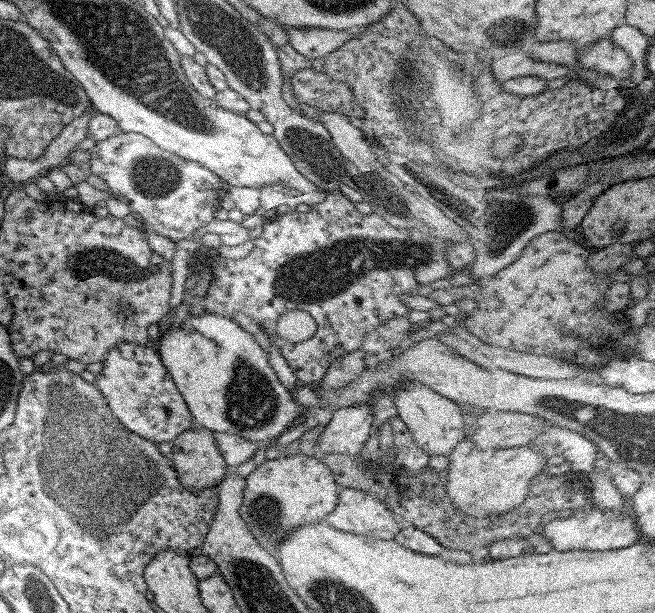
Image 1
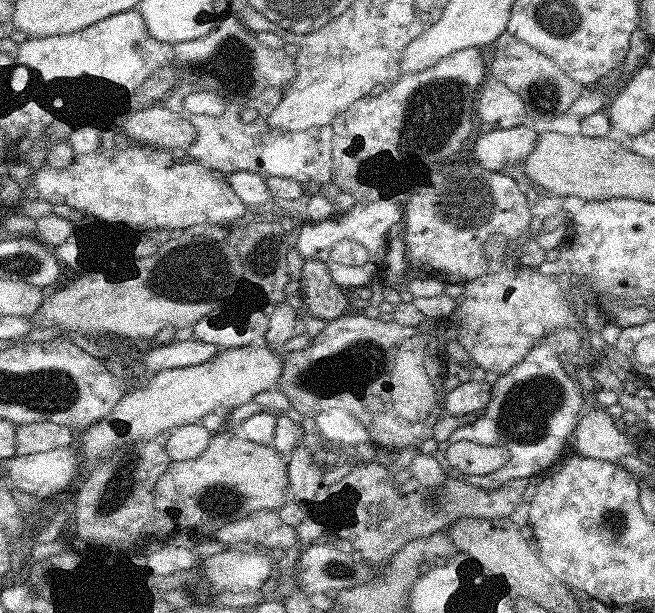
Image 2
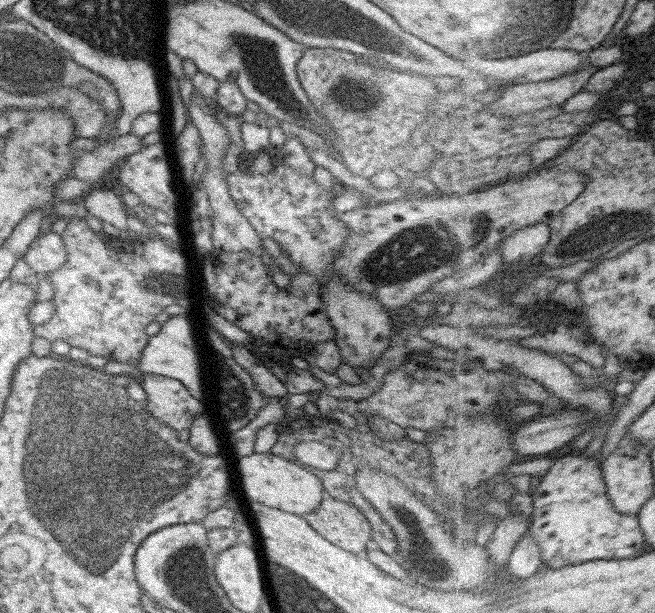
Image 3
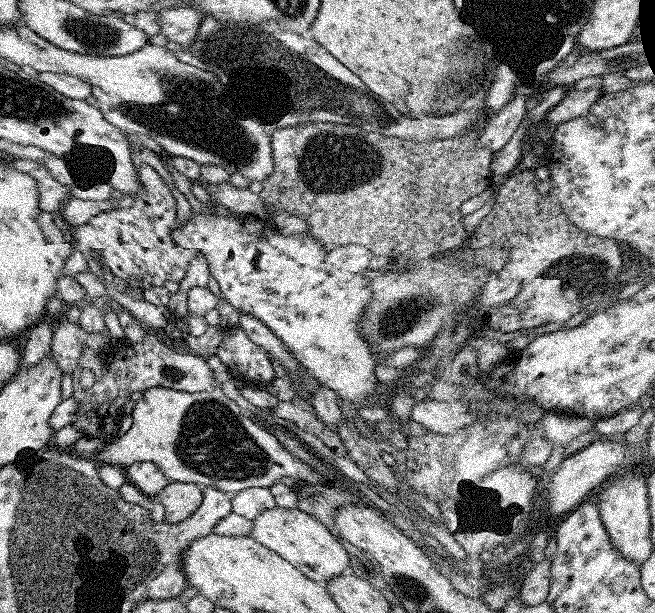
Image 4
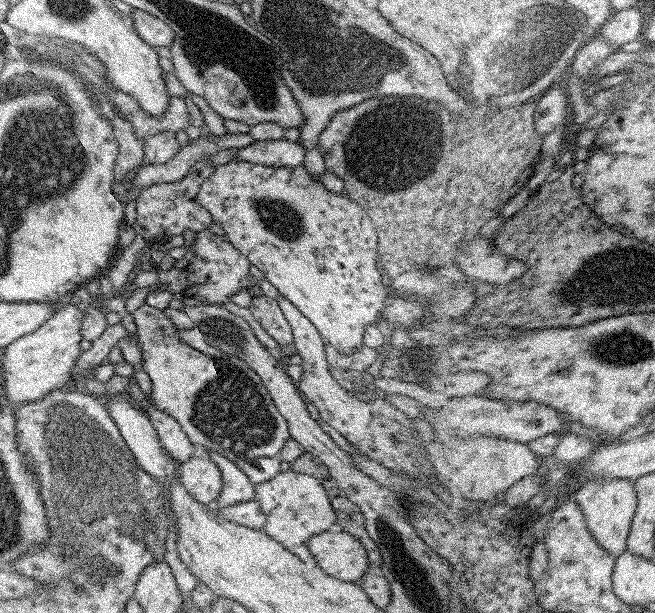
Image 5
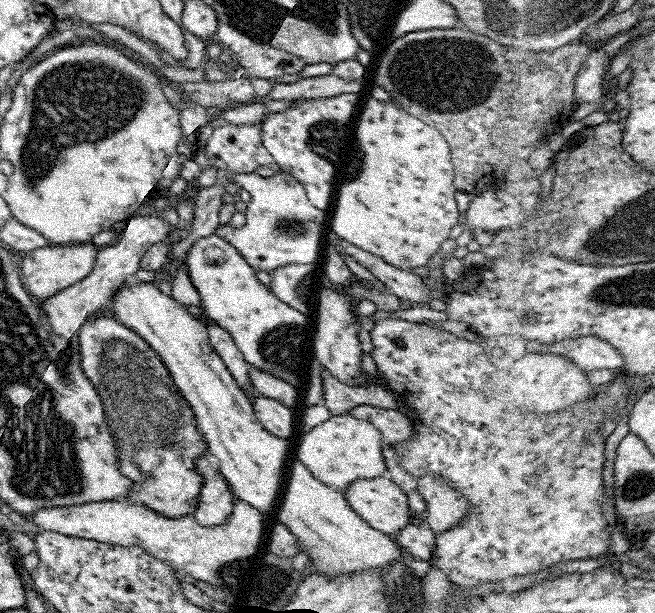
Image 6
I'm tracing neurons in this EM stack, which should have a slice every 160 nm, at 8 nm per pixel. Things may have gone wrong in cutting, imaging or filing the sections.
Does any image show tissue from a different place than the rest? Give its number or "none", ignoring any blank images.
2

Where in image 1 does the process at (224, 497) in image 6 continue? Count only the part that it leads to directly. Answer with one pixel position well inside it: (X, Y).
(168, 575)

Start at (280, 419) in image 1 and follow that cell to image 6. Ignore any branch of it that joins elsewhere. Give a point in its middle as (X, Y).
(276, 338)

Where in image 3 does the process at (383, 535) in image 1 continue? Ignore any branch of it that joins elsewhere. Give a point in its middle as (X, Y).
(341, 524)

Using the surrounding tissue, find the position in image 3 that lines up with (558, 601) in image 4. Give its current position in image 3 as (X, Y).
(546, 528)

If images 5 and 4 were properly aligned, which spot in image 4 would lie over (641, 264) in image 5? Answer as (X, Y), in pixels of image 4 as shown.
(590, 262)

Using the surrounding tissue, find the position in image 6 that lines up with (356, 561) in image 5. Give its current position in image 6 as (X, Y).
(402, 512)

